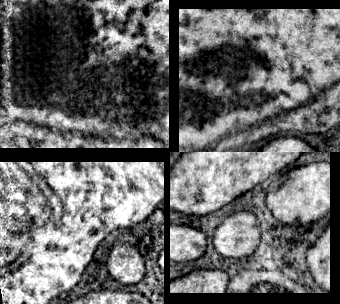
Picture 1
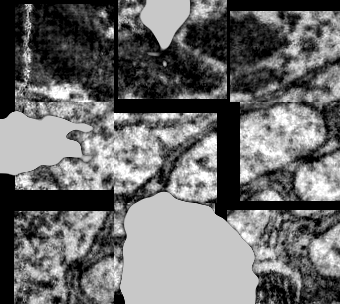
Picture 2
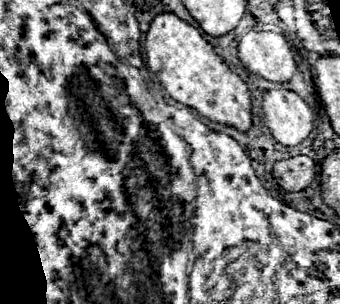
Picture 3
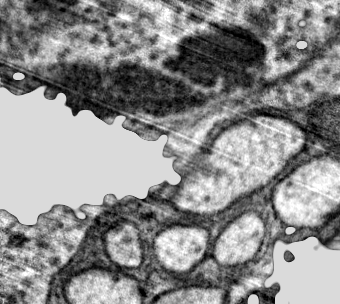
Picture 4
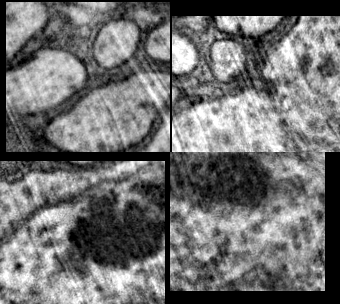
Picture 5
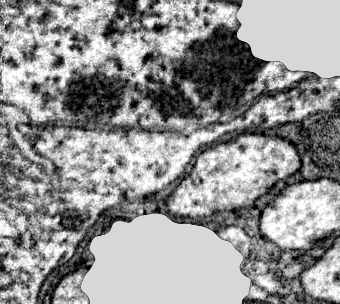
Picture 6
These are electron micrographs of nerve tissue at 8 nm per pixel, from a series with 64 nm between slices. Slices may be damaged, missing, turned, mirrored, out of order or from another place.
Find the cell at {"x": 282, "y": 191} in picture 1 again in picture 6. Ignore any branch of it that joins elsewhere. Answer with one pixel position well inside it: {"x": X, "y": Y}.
{"x": 307, "y": 214}

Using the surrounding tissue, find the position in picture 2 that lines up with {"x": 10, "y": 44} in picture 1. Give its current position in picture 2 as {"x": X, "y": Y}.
{"x": 31, "y": 8}

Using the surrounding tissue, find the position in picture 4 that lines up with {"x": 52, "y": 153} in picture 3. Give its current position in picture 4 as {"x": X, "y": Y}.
{"x": 192, "y": 7}

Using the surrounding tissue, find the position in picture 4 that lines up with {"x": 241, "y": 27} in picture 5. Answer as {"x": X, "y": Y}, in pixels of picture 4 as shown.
{"x": 112, "y": 278}

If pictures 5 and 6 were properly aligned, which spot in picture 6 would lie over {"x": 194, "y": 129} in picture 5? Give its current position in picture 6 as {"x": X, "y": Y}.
{"x": 151, "y": 168}

